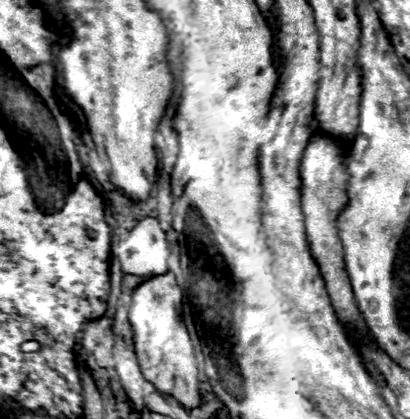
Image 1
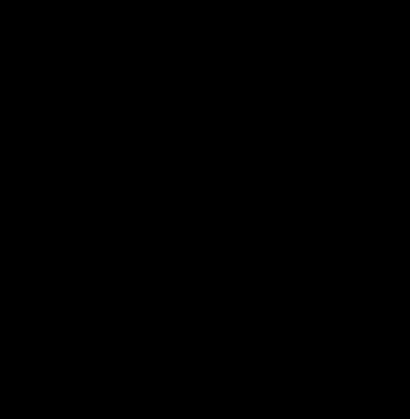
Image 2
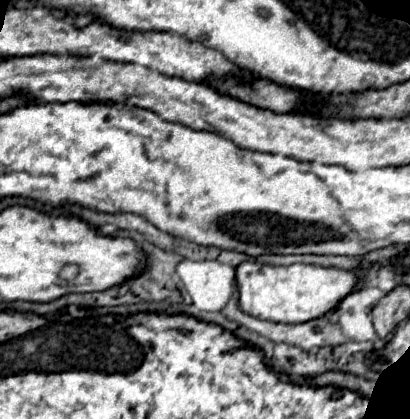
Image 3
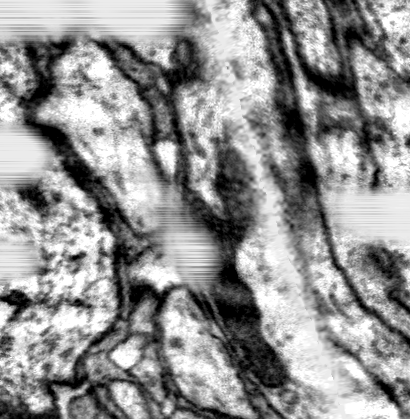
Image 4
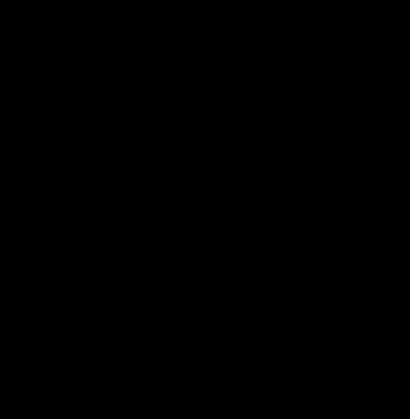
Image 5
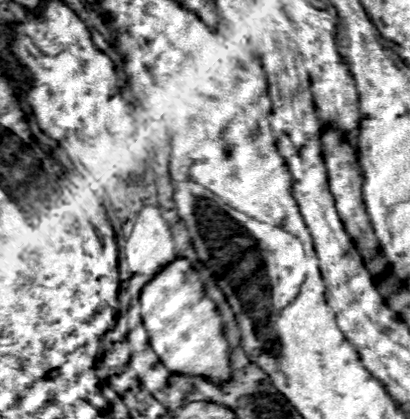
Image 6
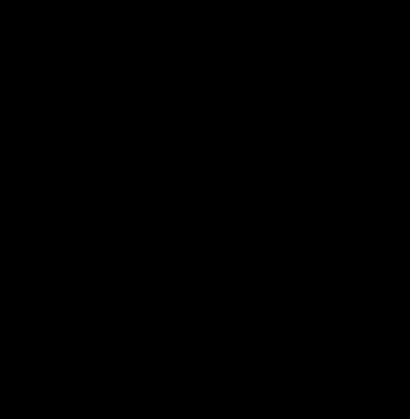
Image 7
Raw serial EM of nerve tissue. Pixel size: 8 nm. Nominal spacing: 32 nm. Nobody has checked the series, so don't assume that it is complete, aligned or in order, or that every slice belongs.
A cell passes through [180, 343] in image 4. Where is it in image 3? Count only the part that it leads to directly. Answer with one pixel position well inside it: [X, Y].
[303, 292]

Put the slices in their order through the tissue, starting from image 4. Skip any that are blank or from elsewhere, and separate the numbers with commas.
4, 1, 6, 3

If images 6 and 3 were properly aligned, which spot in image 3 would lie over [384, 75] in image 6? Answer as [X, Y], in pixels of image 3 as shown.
[177, 0]

